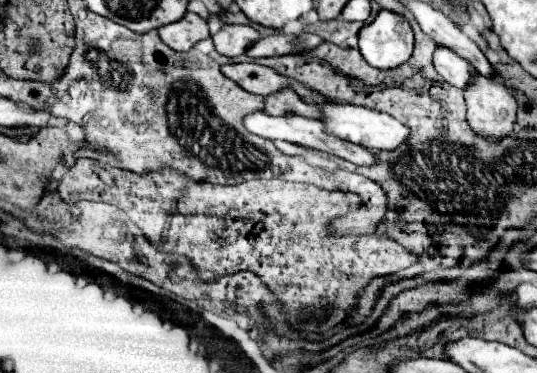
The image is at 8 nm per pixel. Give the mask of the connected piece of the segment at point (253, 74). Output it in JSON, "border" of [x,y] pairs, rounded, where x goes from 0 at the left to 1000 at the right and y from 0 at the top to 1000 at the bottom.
{"border":[[[421,172],[410,182],[410,193],[417,204],[425,204],[428,214],[436,214],[447,236],[454,236],[466,252],[480,252],[480,257],[499,257],[529,231],[547,231],[547,241],[559,252],[559,263],[566,252],[574,252],[574,236],[562,225],[547,225],[540,209],[518,198],[507,182],[495,177],[480,177],[480,172]]]}

